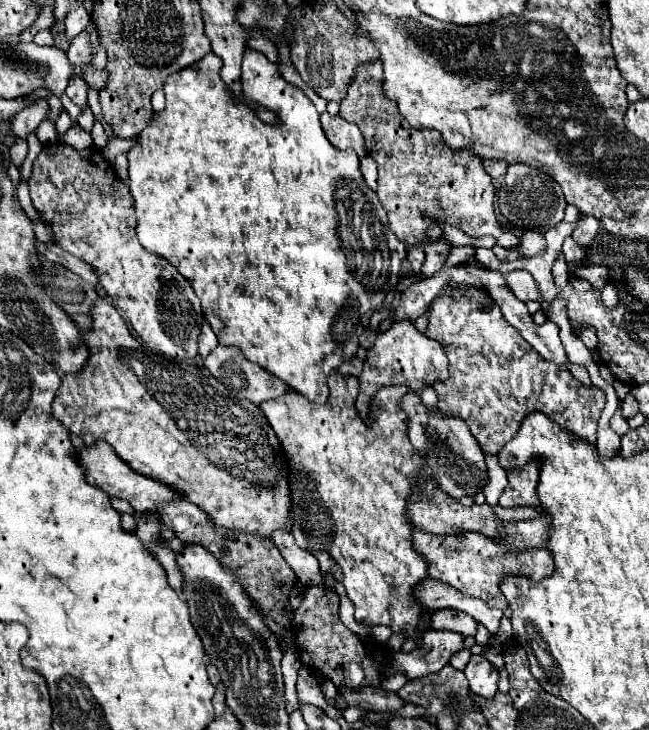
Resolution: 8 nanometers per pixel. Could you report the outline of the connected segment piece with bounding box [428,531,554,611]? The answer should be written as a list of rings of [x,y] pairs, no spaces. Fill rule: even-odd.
[[[460,533],[460,535],[446,535],[446,537],[438,537],[438,545],[436,545],[436,559],[434,565],[428,567],[430,577],[444,581],[448,585],[452,585],[454,589],[462,591],[464,595],[482,599],[484,603],[488,603],[488,607],[496,607],[496,609],[506,609],[508,601],[500,591],[500,583],[510,577],[510,575],[524,575],[530,581],[542,581],[546,577],[550,577],[554,573],[554,559],[552,553],[542,547],[542,549],[532,549],[532,551],[522,551],[522,553],[512,553],[508,549],[504,549],[502,545],[494,543],[492,539],[486,539],[480,533]]]

